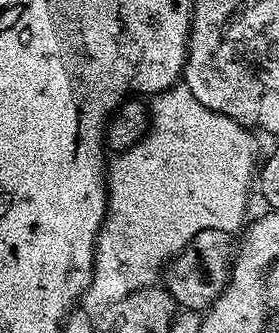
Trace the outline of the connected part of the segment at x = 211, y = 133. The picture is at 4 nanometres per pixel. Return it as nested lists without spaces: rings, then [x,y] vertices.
[[[183,84],[171,86],[151,99],[150,125],[144,139],[128,150],[119,151],[106,166],[108,214],[96,236],[92,285],[82,299],[86,313],[95,315],[130,292],[157,285],[168,263],[191,244],[198,232],[206,232],[206,228],[236,232],[245,225],[248,193],[251,190],[253,193],[261,157],[260,146],[252,134],[255,133],[249,127],[230,120],[230,116],[200,104],[194,92]]]

